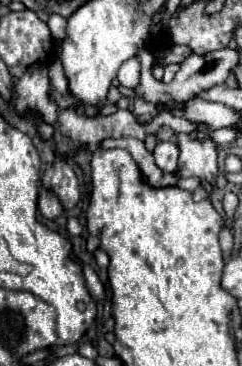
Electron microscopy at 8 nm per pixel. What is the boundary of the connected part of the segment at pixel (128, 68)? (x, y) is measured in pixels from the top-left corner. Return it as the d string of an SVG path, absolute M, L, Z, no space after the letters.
M129 58L129 60L121 66L117 78L121 80L121 84L123 84L125 88L135 88L135 78L139 78L139 70L141 70L139 60L137 60L137 58Z

